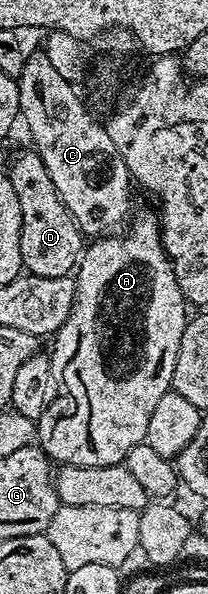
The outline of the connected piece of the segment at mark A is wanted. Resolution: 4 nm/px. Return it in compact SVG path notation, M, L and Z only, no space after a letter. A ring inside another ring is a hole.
M153 210L146 211L143 215L135 214L132 222L121 233L115 233L109 237L98 237L94 243L85 248L81 259L78 260L76 268L77 293L71 315L64 325L52 336L54 351L50 355L52 361L52 377L54 378L54 396L44 409L44 413L36 420L36 443L41 447L55 464L61 465L116 465L125 460L126 455L136 445L145 443L148 433L148 420L156 409L156 404L160 402L160 397L164 393L172 390L170 382L172 373L176 369L176 353L180 353L180 337L184 337L184 329L188 322L188 304L180 293L180 285L176 285L176 273L170 259L166 256L166 251L162 248L162 228L160 219Z

